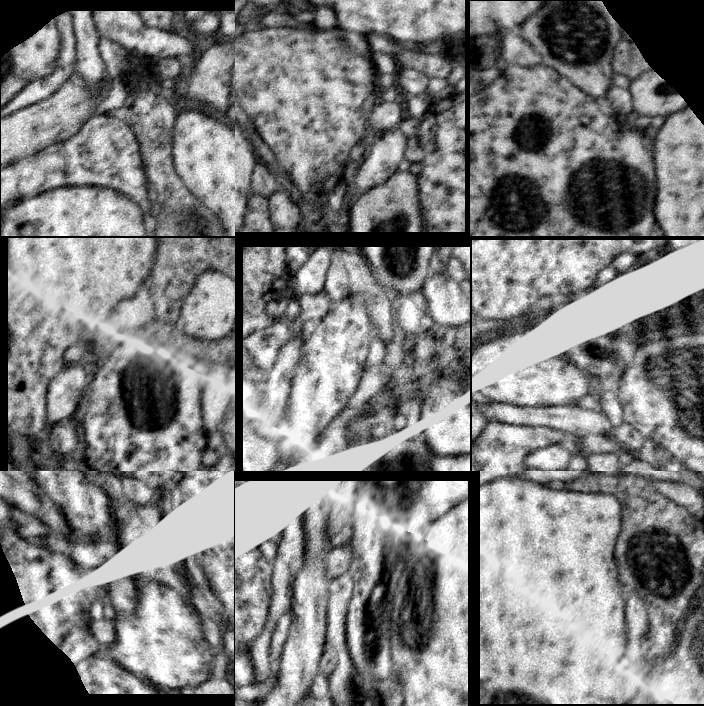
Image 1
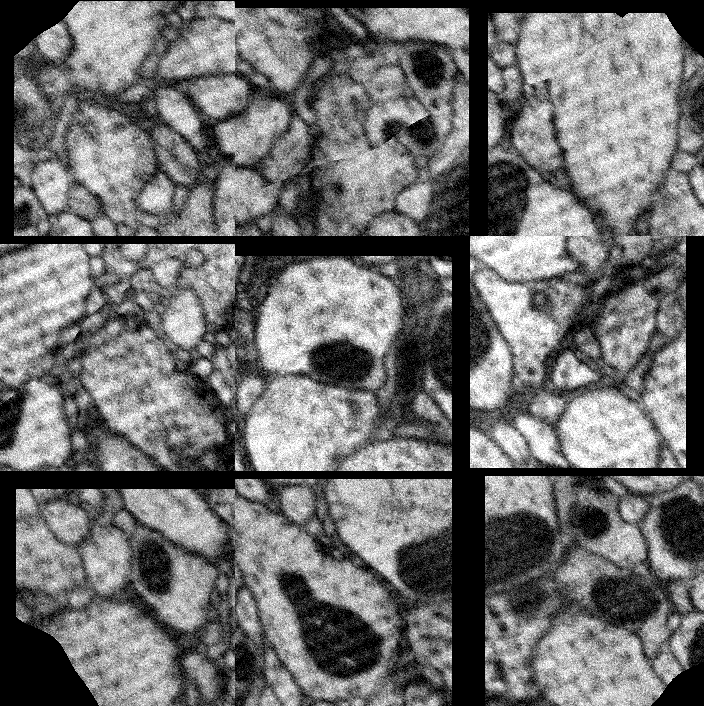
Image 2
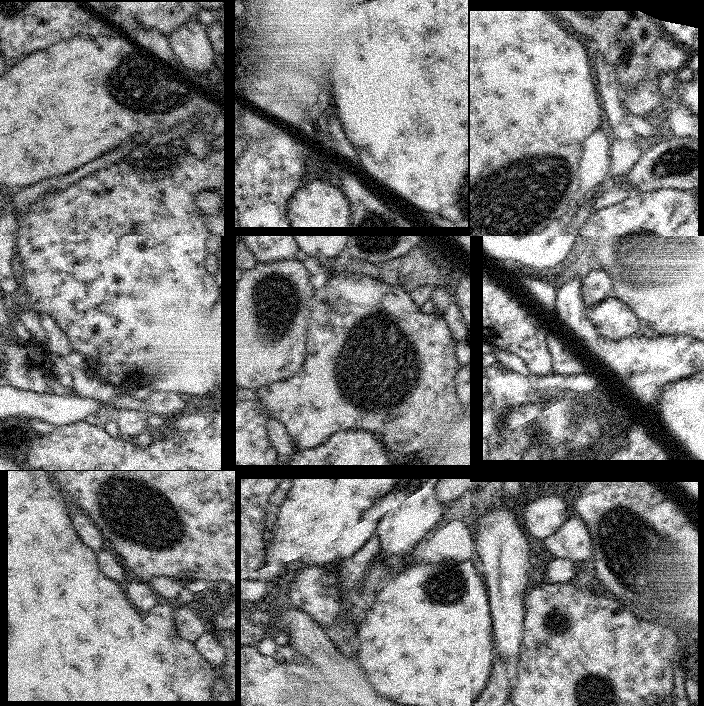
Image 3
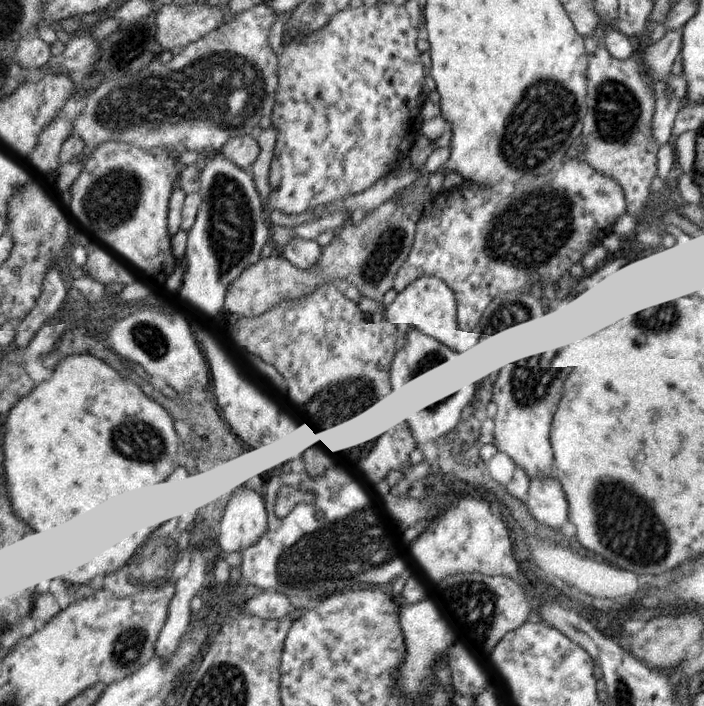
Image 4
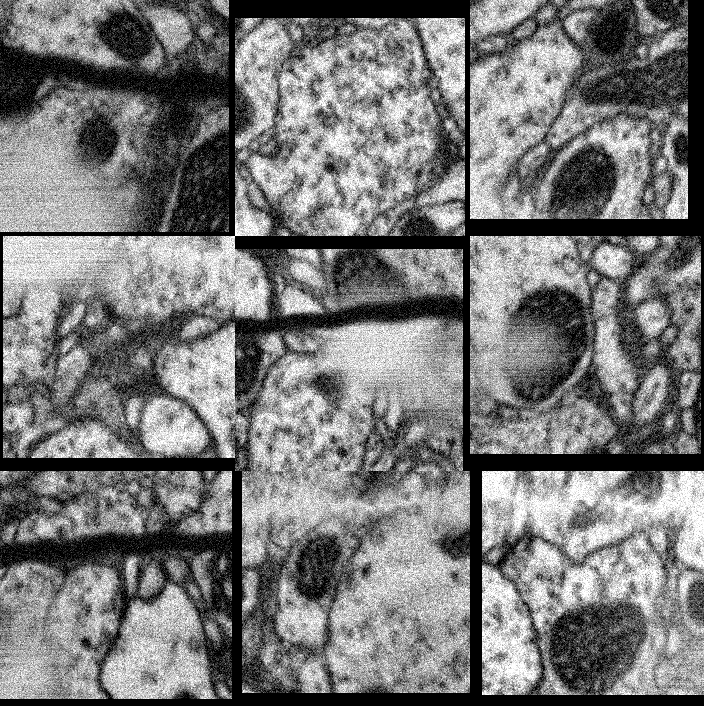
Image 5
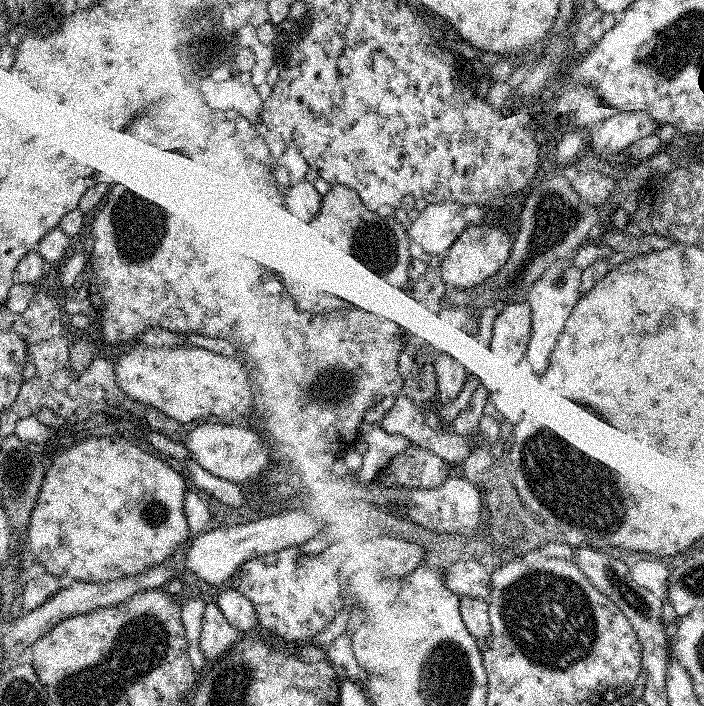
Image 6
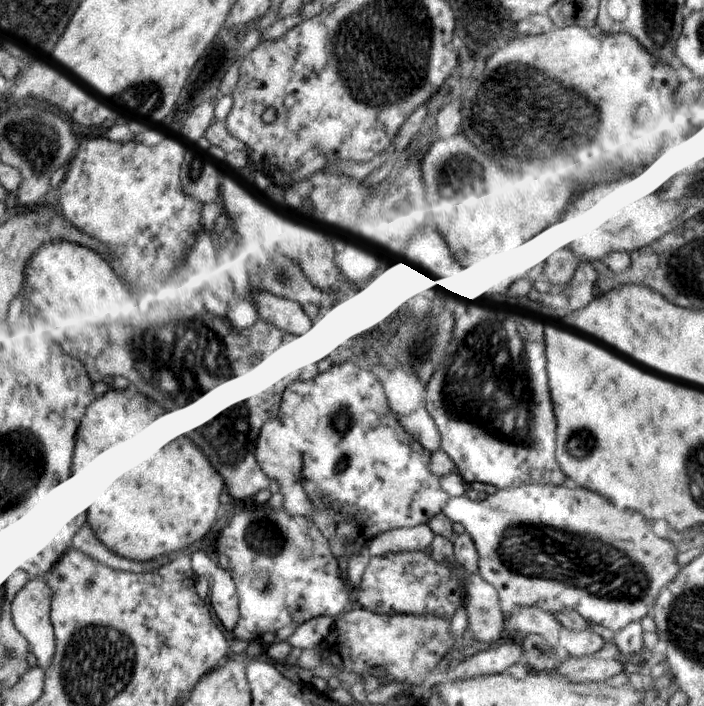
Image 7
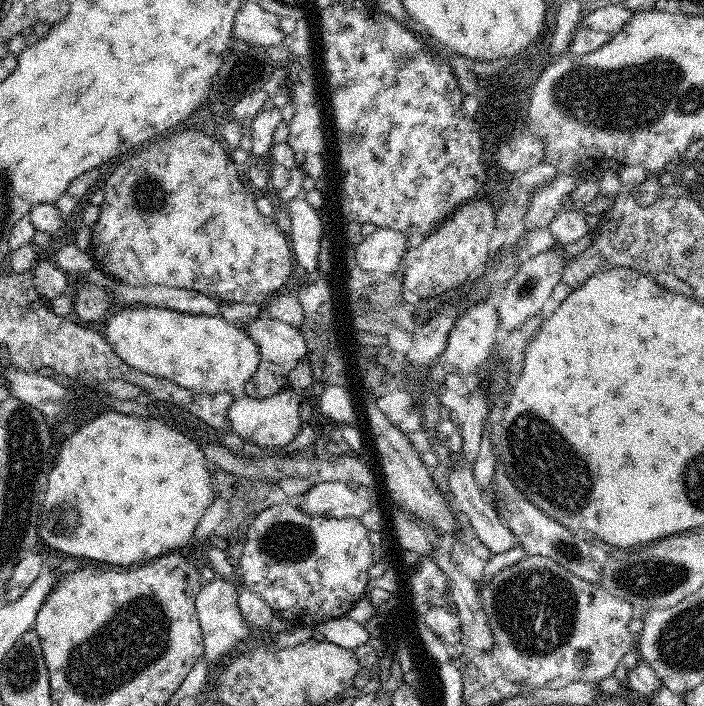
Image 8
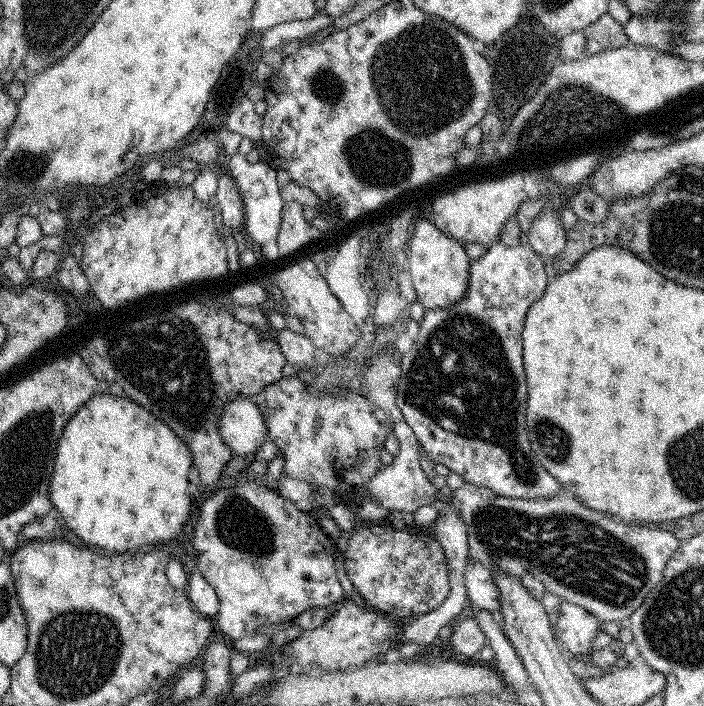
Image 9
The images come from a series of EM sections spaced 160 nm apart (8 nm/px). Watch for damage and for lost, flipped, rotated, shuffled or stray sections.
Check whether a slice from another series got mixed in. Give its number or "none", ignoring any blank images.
2

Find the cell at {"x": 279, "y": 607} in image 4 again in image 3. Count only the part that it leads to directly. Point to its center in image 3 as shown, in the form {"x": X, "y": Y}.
{"x": 573, "y": 542}

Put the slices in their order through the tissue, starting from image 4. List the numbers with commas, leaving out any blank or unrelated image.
4, 5, 3, 6, 8, 1, 9, 7

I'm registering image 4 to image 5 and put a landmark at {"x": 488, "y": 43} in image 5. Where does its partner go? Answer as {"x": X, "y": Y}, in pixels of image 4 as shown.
{"x": 9, "y": 62}

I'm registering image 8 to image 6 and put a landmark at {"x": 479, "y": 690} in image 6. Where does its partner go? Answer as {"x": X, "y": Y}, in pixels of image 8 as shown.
{"x": 452, "y": 689}

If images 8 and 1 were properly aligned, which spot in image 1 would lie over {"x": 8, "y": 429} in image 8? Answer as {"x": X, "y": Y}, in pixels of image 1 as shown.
{"x": 52, "y": 124}

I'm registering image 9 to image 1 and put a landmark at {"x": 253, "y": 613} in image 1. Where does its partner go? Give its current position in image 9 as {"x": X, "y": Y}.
{"x": 435, "y": 574}

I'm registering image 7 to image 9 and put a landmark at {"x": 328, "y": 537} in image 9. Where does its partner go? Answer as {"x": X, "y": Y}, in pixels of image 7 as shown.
{"x": 349, "y": 548}

